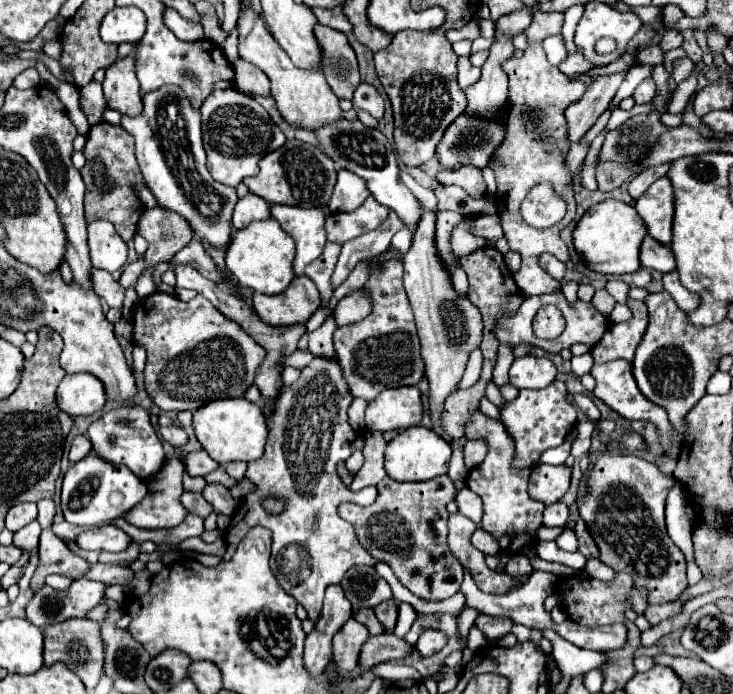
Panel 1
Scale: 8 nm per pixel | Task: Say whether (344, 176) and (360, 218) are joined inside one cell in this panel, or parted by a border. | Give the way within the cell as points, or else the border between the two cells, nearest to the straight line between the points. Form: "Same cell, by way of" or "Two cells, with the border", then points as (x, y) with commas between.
Two cells, with the border (332, 212), (342, 213), (355, 211), (355, 209), (358, 209), (370, 196)

